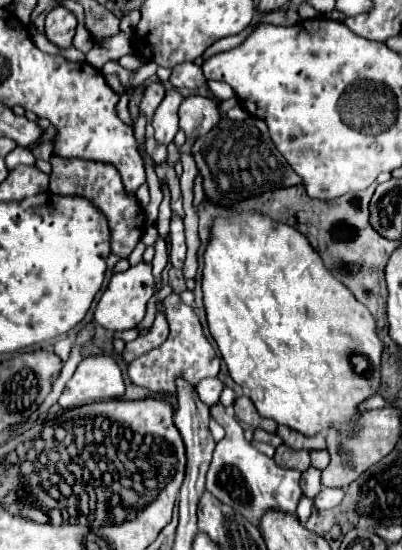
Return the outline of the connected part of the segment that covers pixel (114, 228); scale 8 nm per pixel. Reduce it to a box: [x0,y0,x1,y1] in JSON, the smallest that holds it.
[50,156,146,258]

